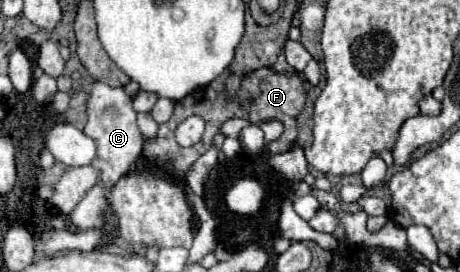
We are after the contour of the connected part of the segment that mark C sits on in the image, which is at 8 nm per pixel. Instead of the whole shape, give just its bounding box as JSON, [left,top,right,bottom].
[85,81,143,187]

